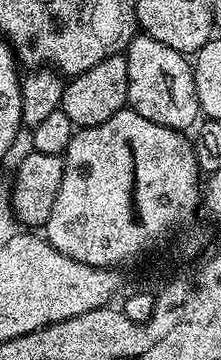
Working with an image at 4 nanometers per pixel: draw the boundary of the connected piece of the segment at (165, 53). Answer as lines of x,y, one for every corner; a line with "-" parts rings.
143,33
132,36
126,54
128,56
127,106
131,110
158,125
173,127
178,132
183,132
184,127
191,128
201,118
198,93
194,89
192,63
185,56
179,51
170,49
170,45
162,45
162,41
154,41
154,37

